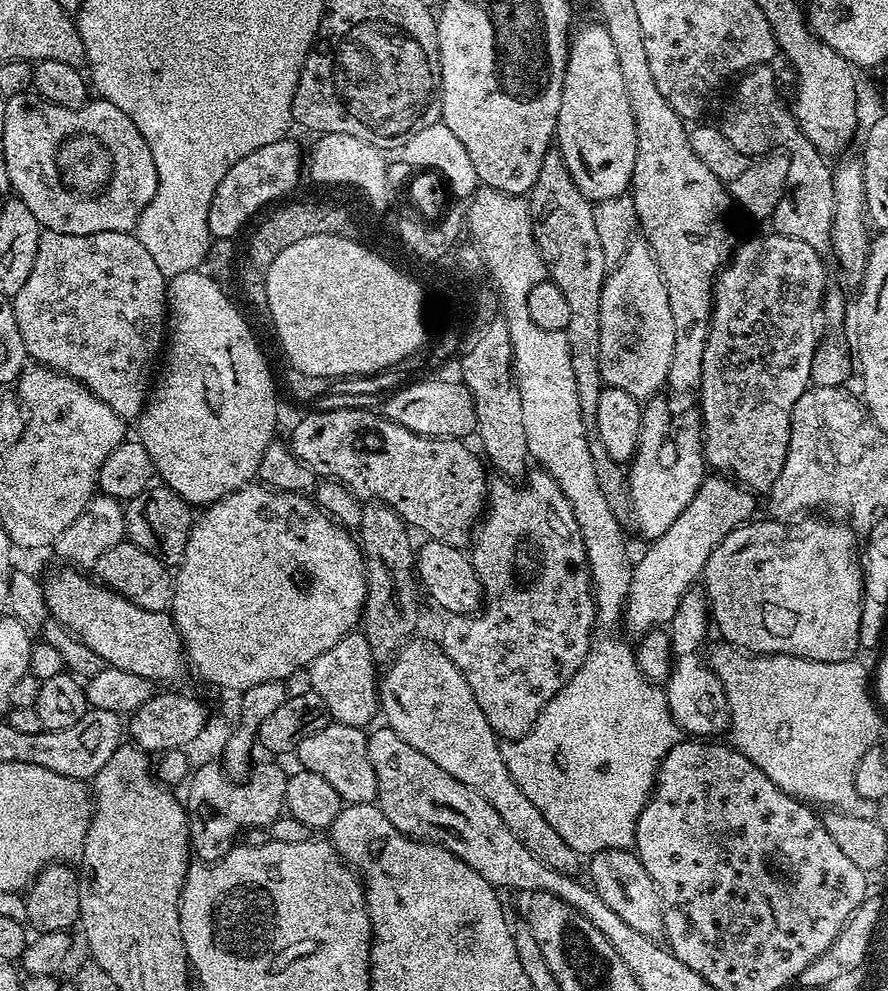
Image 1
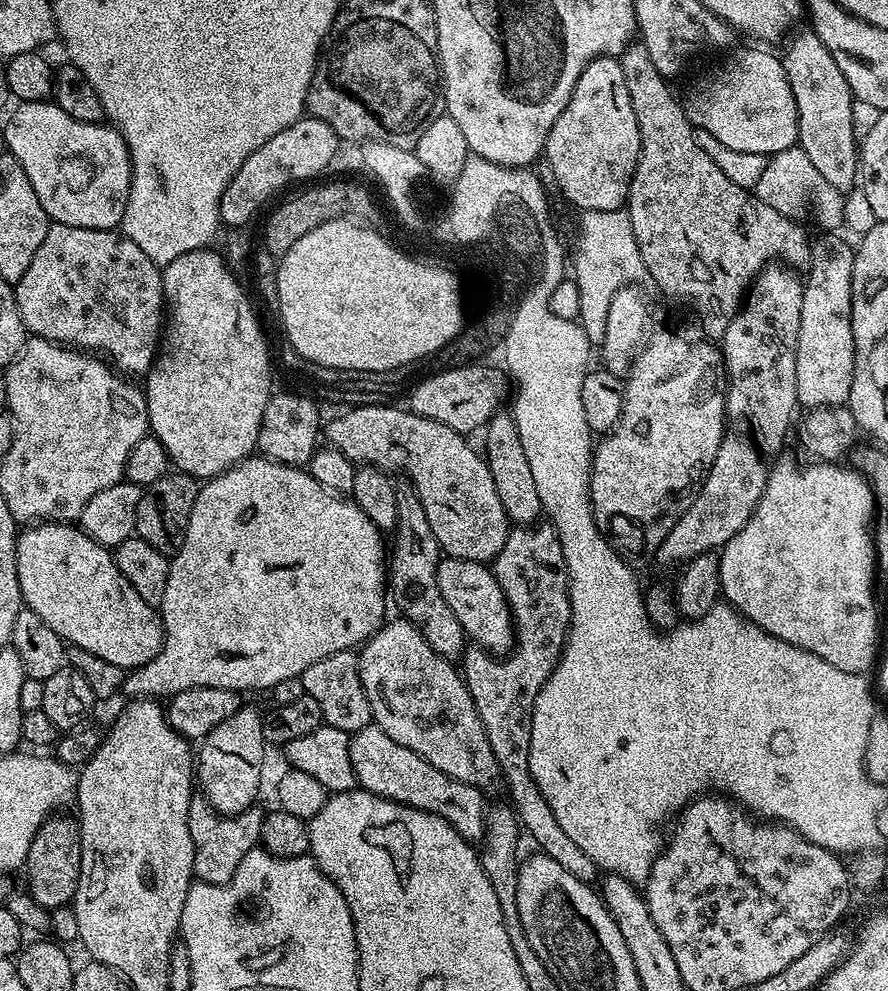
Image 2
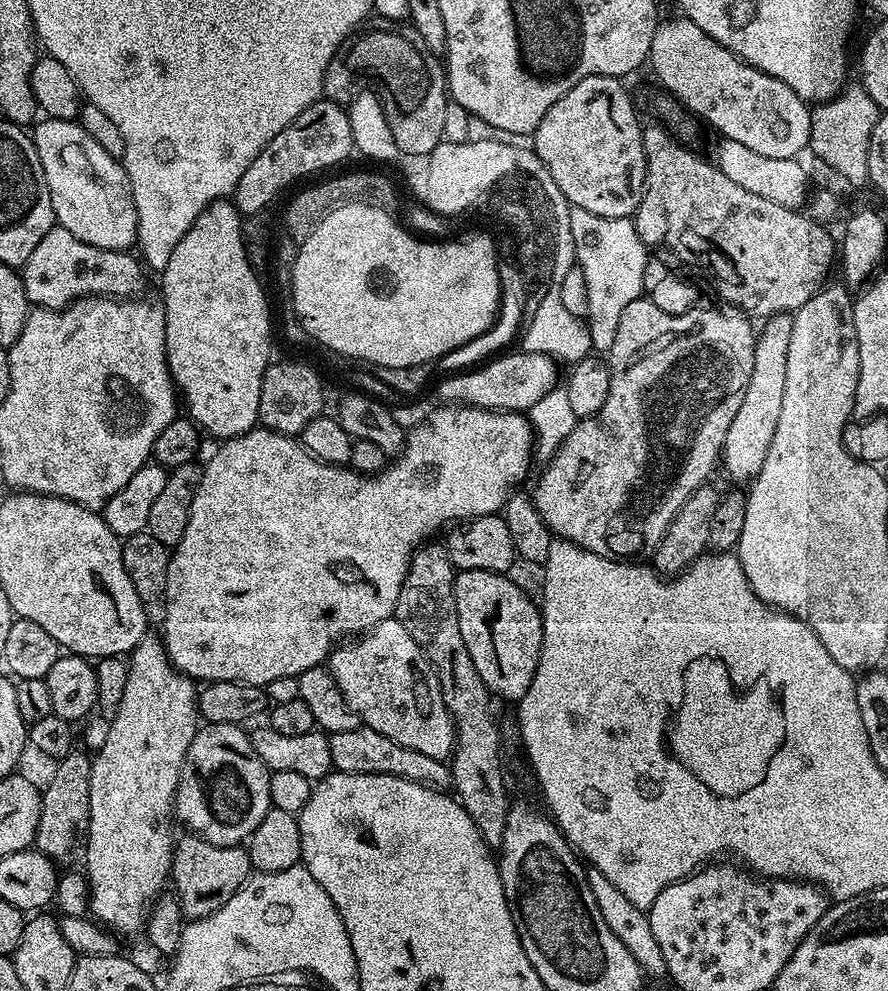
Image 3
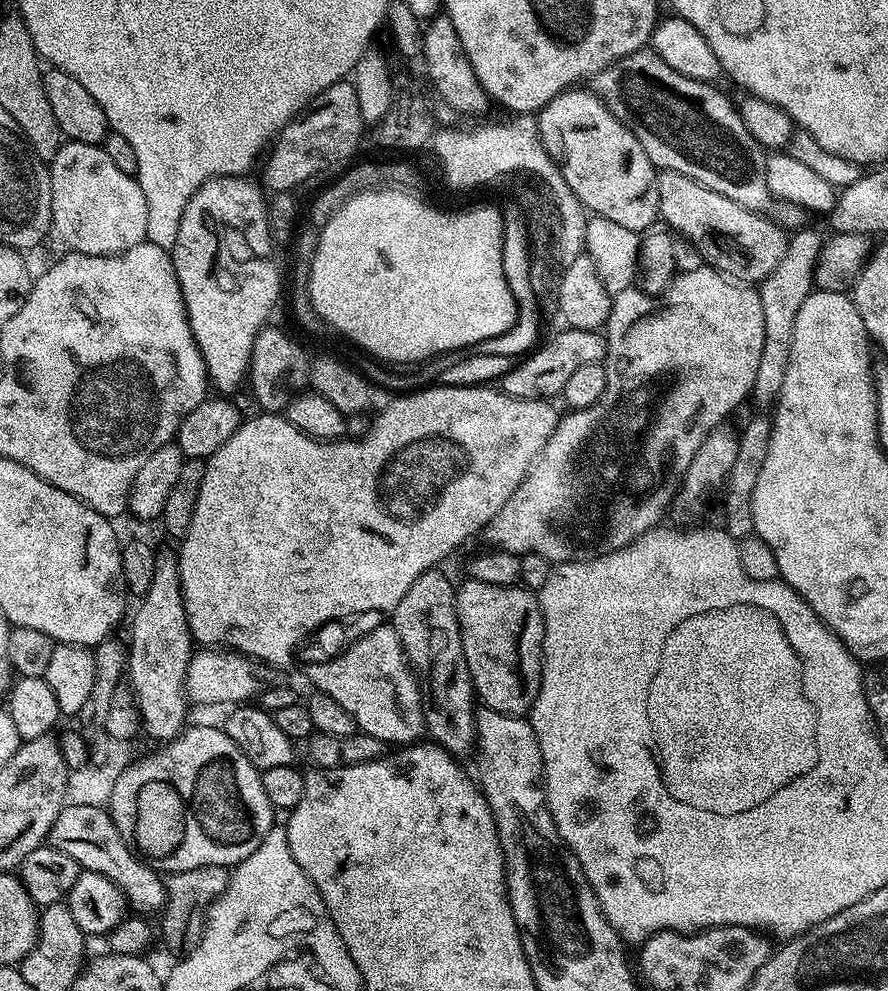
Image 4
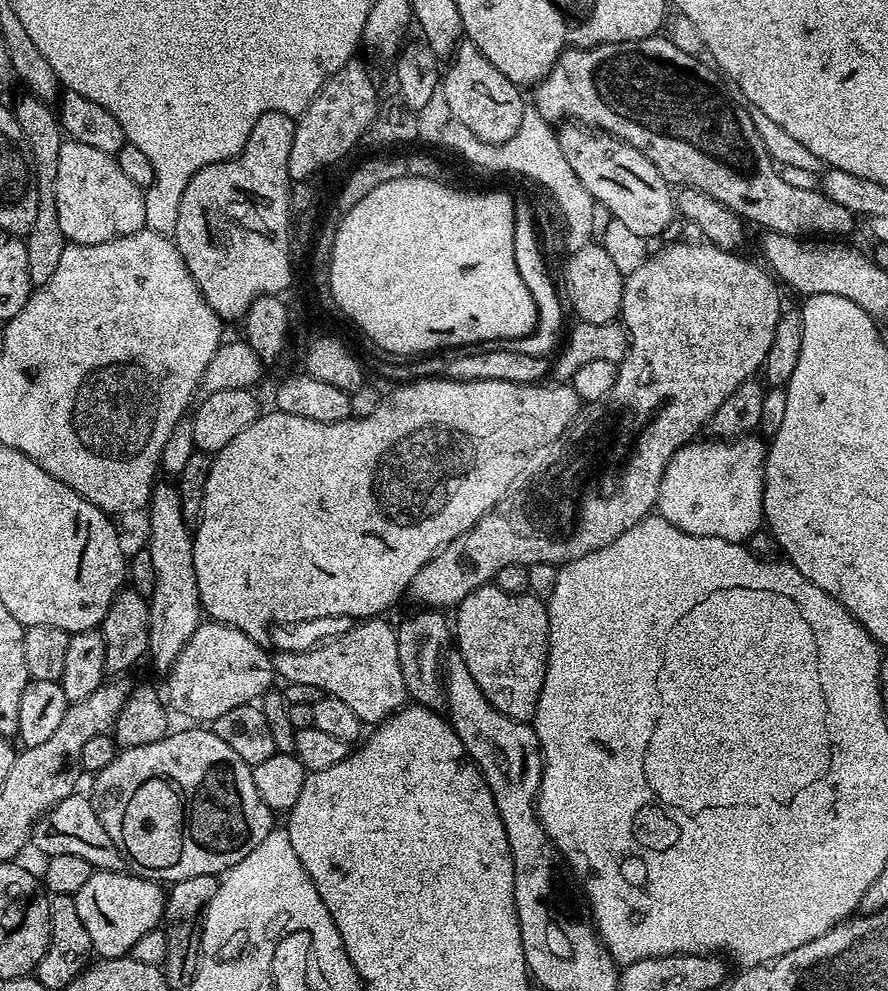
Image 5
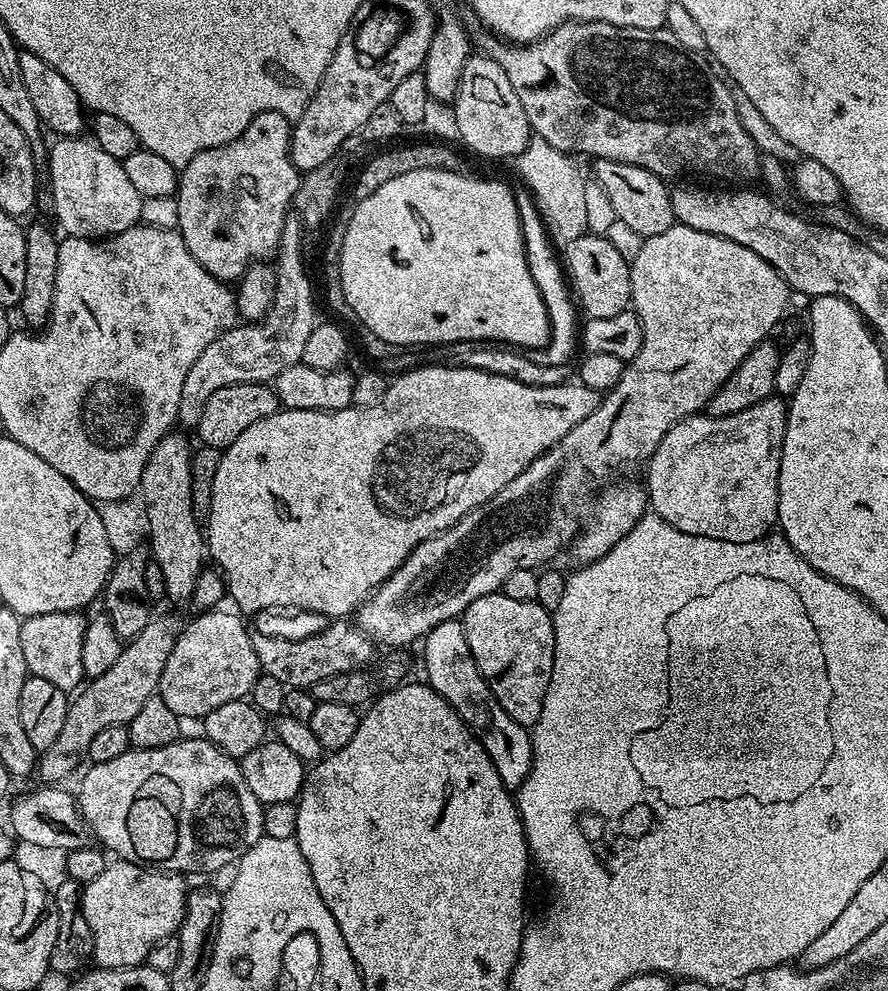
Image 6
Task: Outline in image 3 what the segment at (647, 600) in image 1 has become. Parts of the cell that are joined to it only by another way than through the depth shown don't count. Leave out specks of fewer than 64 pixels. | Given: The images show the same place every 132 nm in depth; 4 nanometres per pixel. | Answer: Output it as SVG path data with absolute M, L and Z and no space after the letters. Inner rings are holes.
M776 313L763 321L754 350L753 373L747 389L743 392L742 404L734 414L734 421L726 432L721 452L722 468L736 482L749 483L761 472L766 452L773 441L779 415L782 414L783 395L786 392L786 357L789 353L790 334L793 333L793 315Z

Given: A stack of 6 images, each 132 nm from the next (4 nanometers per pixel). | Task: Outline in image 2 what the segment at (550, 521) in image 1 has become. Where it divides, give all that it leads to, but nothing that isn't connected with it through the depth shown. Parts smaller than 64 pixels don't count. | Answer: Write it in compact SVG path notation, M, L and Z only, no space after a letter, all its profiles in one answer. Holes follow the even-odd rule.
M540 522L535 526L516 526L509 531L506 544L491 561L490 567L496 573L496 581L502 594L508 600L508 608L512 611L512 627L514 629L514 643L507 654L496 655L487 652L485 648L468 646L464 649L462 657L462 675L464 685L468 688L470 698L478 710L478 718L482 718L482 726L486 730L486 738L490 738L490 750L494 750L494 758L500 767L502 784L508 787L507 799L510 807L516 812L516 819L525 833L532 835L539 851L546 856L552 856L562 870L570 870L574 878L595 881L598 876L596 863L590 854L582 851L582 846L569 838L566 830L558 826L558 818L554 810L550 810L550 802L542 798L542 790L538 790L538 783L530 774L530 734L532 733L532 707L536 701L538 690L546 682L556 663L564 652L564 644L568 640L568 627L572 621L572 607L570 606L570 577L564 565L562 554L563 544L558 542L558 534L552 529L551 523Z

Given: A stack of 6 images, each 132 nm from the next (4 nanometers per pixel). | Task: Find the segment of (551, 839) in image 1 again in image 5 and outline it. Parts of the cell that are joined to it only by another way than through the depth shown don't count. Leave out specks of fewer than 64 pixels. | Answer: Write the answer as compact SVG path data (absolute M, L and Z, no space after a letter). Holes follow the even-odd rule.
M368 618L357 624L360 624L357 628L352 628L349 632L318 645L317 648L304 648L301 652L275 653L271 657L272 668L280 680L284 679L285 685L314 686L329 696L342 698L342 702L346 702L346 706L350 706L350 710L354 710L354 714L358 714L358 718L363 720L365 725L375 726L405 707L409 695L406 682L402 678L402 666L398 660L396 628L388 625L384 618Z

